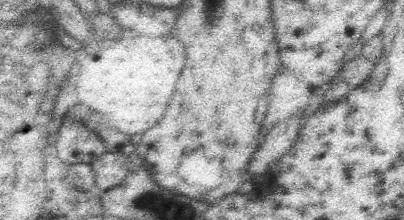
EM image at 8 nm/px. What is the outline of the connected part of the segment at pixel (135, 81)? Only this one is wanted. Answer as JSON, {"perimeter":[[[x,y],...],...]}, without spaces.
{"perimeter":[[[172,36],[122,38],[108,48],[86,54],[78,84],[71,90],[78,90],[80,103],[100,114],[103,121],[110,124],[110,129],[116,128],[124,134],[142,134],[162,118],[184,62],[184,46]]]}

